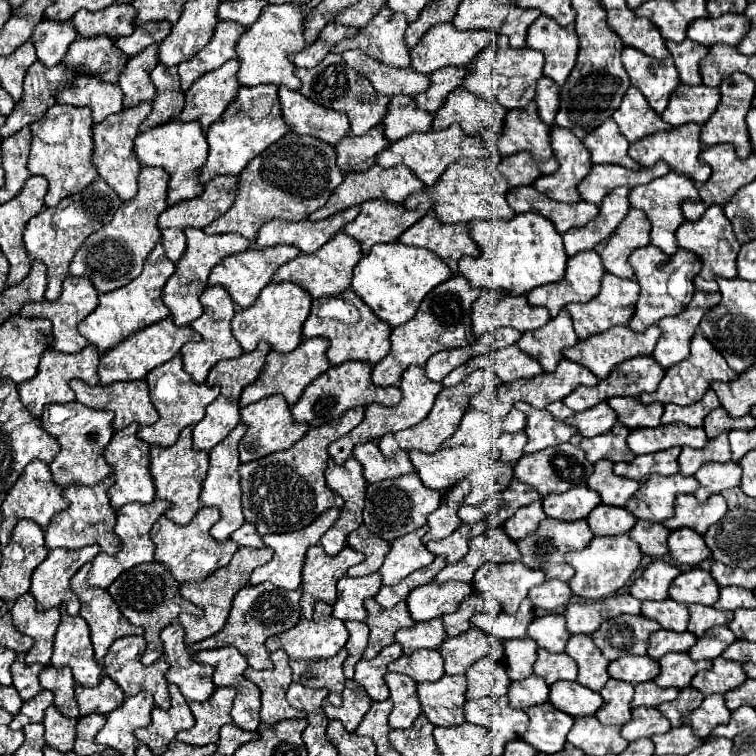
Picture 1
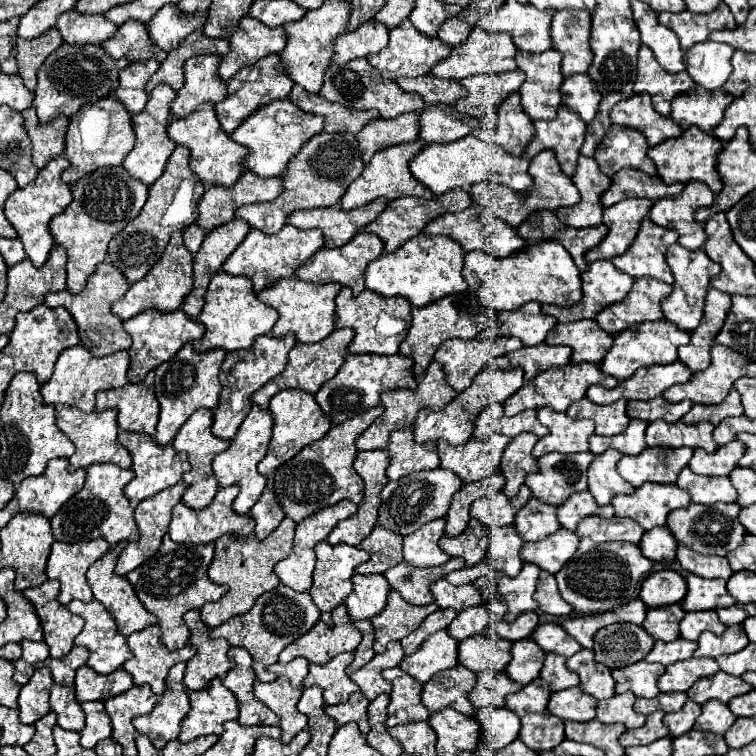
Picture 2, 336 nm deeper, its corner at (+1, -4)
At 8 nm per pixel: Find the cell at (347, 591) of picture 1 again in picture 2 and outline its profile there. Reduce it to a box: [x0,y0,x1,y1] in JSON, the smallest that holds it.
[344,574,390,620]

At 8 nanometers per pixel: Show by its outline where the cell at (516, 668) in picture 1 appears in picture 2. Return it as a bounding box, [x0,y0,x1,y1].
[506,638,546,686]

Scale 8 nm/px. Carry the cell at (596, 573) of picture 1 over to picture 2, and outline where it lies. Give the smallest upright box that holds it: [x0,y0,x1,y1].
[556,538,652,614]

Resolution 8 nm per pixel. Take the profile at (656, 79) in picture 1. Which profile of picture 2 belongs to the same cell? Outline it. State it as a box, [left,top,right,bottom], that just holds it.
[634,46,696,116]

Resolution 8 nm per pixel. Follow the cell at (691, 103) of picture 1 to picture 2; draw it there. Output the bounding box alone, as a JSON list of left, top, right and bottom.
[670,86,734,132]

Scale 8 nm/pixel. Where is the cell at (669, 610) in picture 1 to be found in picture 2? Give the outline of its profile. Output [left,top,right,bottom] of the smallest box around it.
[644,604,684,642]

